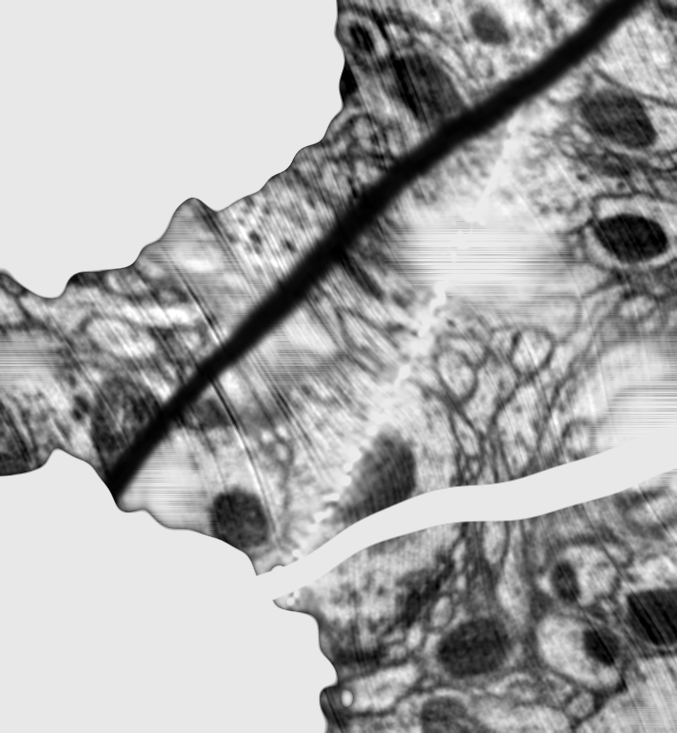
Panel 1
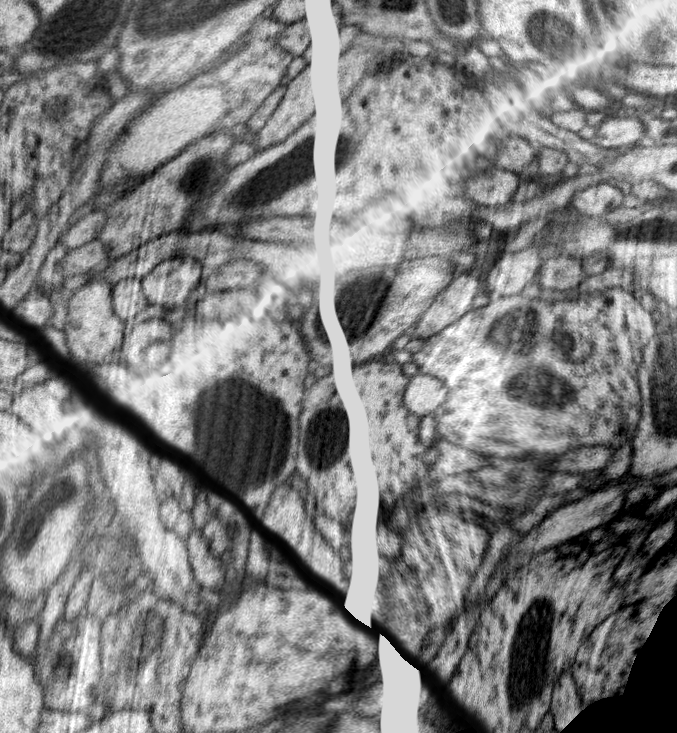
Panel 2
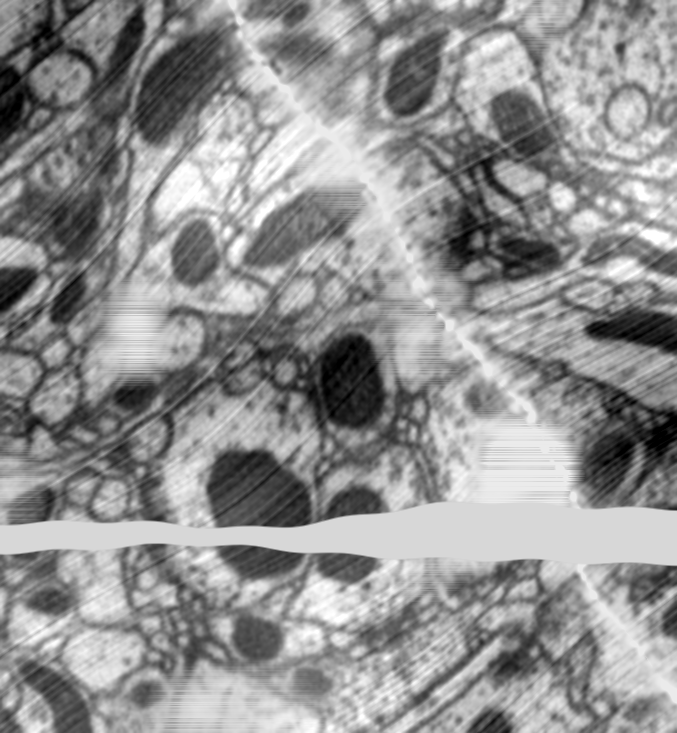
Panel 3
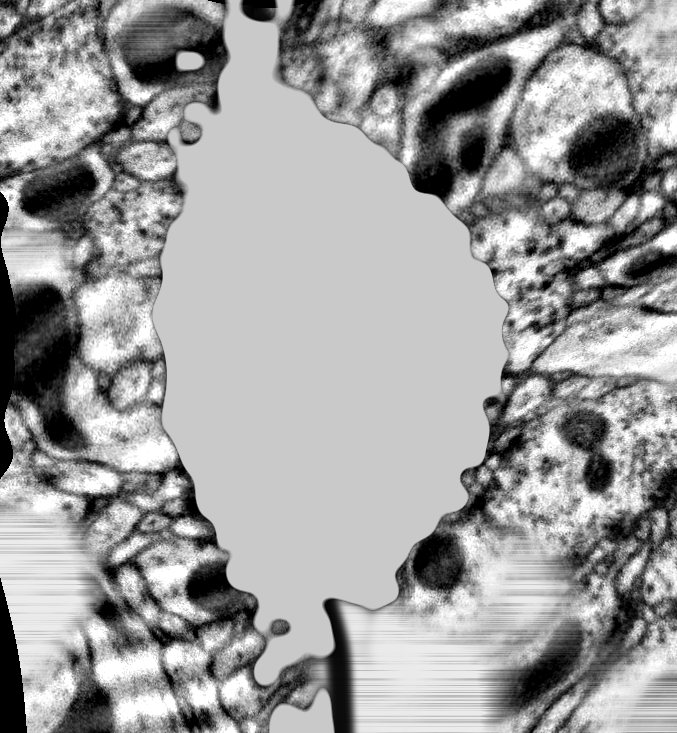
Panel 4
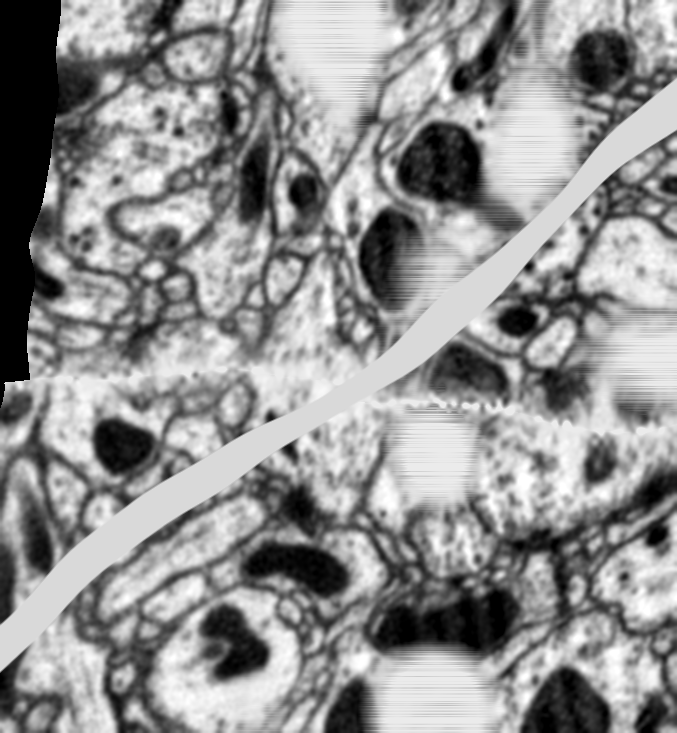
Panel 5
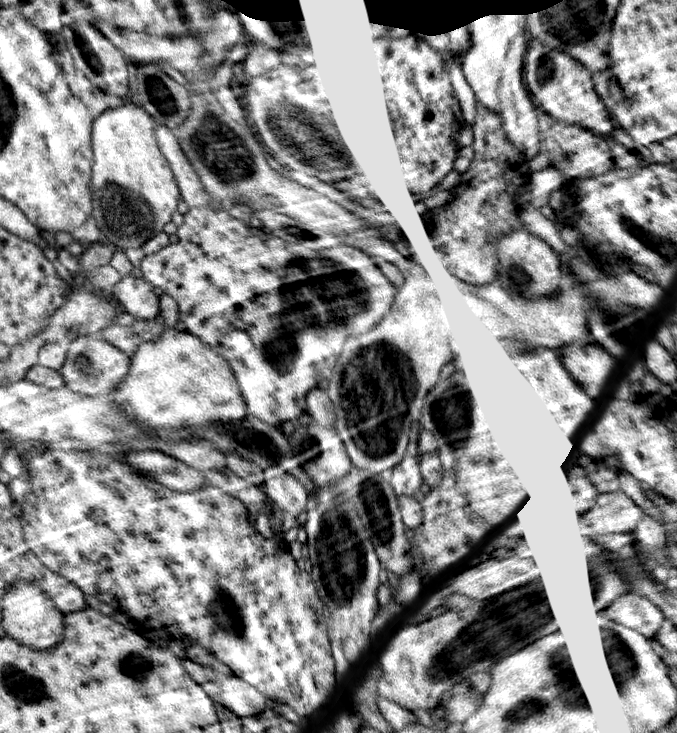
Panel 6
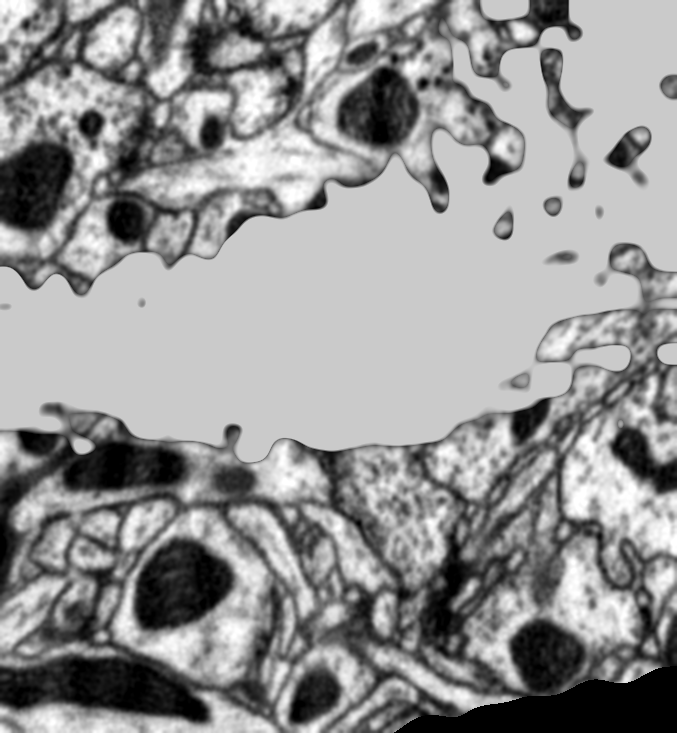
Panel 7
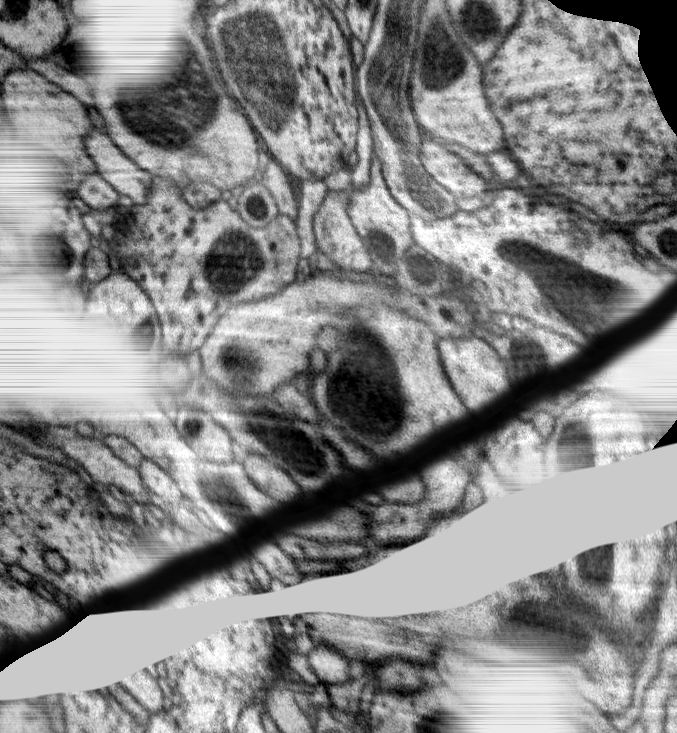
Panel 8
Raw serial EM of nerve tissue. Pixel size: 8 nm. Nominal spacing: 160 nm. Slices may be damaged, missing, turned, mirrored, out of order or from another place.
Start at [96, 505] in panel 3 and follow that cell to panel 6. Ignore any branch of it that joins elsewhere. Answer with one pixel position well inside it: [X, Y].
[614, 515]

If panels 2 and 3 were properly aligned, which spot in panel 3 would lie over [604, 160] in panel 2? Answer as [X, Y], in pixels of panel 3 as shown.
[591, 253]

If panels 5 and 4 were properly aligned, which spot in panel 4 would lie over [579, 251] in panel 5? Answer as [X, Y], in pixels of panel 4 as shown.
[544, 337]

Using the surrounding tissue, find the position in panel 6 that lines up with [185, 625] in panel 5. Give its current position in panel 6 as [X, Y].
[626, 641]

